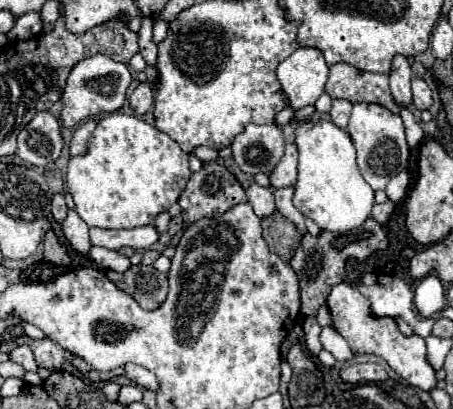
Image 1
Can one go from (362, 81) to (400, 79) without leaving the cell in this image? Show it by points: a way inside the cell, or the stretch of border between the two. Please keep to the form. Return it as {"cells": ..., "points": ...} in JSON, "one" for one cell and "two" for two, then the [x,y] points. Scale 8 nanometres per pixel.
{"cells":"two","points":[[388,74],[390,78],[391,94],[393,95],[395,102],[400,106]]}

